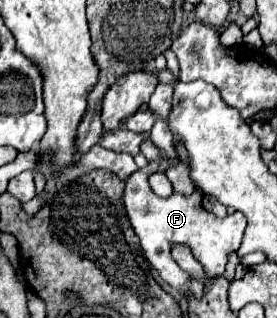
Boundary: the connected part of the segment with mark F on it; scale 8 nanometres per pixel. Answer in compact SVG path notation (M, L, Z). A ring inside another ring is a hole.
M148 163L144 169L138 169L136 173L132 173L126 179L126 189L124 189L126 213L130 217L130 223L132 223L134 231L136 231L136 235L140 237L146 259L160 273L160 277L166 283L170 283L176 291L180 291L182 295L184 293L194 293L196 297L200 297L202 295L202 283L192 281L190 277L186 277L186 273L172 259L170 247L174 243L188 245L192 249L192 255L206 269L208 277L216 277L216 275L224 273L228 253L236 251L240 247L248 221L246 221L244 213L236 213L232 217L218 219L210 211L204 211L202 209L202 195L204 193L200 189L196 189L196 193L192 193L190 197L174 193L168 199L162 199L162 197L154 195L150 185L148 185L148 175L156 173L156 171L162 171L162 169L166 169L164 163L160 163L160 165L158 163Z

